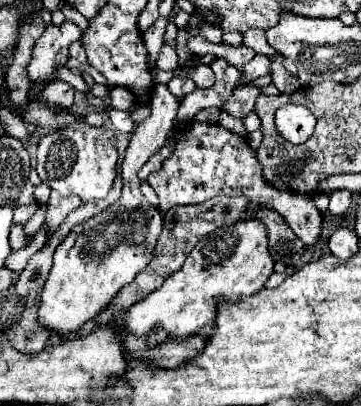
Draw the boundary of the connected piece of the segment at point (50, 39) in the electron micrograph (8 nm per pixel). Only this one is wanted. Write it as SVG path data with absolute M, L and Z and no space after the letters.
M66 20L60 26L46 26L44 34L36 40L32 60L28 64L28 78L32 82L50 82L54 78L54 68L64 66L68 62L68 46L70 42L78 40L82 30Z

